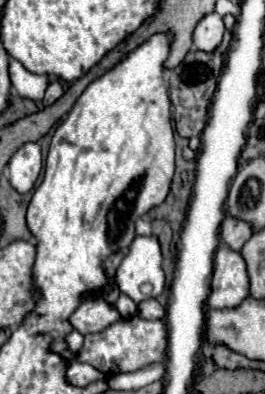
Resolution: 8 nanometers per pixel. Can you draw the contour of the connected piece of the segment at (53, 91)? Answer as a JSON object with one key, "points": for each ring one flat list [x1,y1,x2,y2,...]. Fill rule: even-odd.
{"points":[[52,79,50,81,50,85,48,85,48,89,46,89,46,95,44,95,44,105,54,105,60,97,64,95,64,89,62,89,62,85,60,85,60,81,58,79]]}

